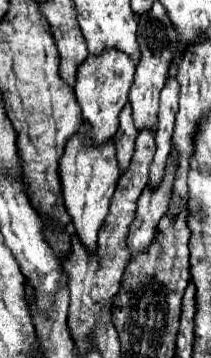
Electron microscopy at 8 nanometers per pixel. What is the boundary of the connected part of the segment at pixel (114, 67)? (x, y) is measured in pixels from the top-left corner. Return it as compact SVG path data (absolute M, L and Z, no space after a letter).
M106 47L106 53L100 55L88 55L88 59L78 67L78 81L74 93L82 109L82 117L92 125L88 143L104 143L116 133L118 115L128 101L128 91L134 81L134 69L134 59L114 47Z

